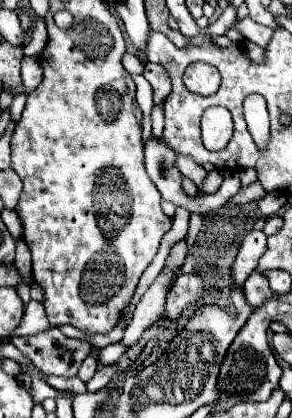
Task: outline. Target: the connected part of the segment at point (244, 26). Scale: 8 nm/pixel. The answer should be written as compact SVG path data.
M252 19L235 21L231 27L233 27L233 29L239 29L241 33L245 33L245 37L247 37L249 41L253 41L253 43L257 43L257 45L261 45L261 47L265 47L273 35L273 29L263 27L263 25L255 23Z

